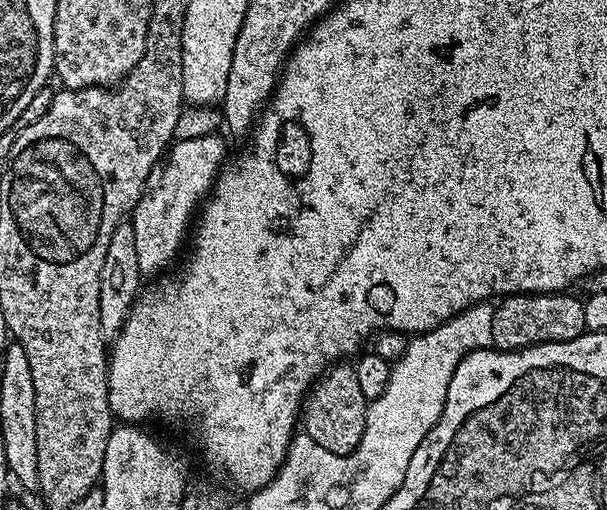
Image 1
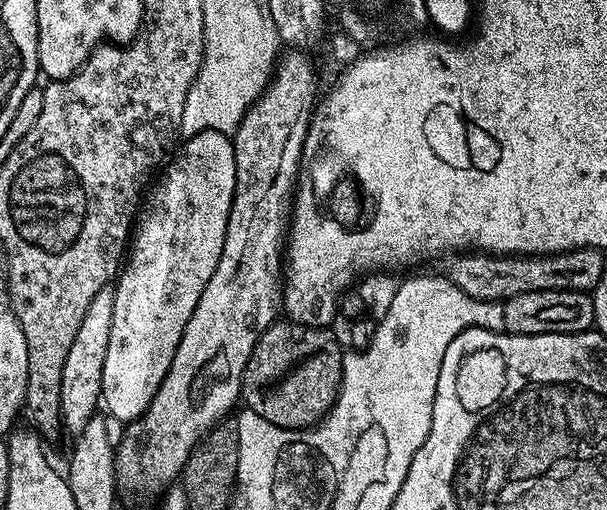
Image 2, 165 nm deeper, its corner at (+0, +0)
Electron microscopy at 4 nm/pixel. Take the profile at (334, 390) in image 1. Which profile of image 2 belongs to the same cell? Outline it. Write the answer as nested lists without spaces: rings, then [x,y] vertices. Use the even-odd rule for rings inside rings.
[[[287,318],[271,324],[258,338],[250,354],[250,362],[246,362],[246,370],[240,383],[240,400],[244,404],[243,407],[279,428],[306,429],[313,424],[319,424],[336,402],[344,373],[345,353],[340,352],[339,346],[326,333],[324,328],[311,328]]]

